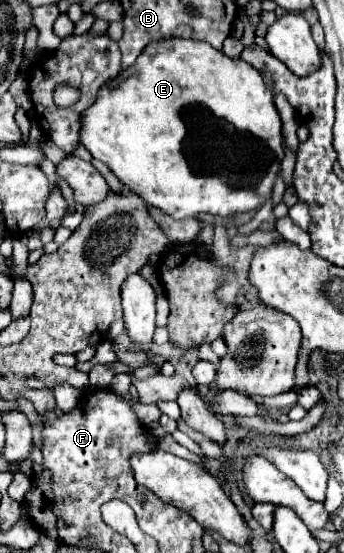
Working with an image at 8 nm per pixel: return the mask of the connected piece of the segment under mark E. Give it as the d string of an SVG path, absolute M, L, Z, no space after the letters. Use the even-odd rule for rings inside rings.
M181 37L151 41L129 67L127 77L121 73L99 89L95 103L81 113L79 123L81 145L103 161L131 193L173 219L199 213L231 215L261 207L271 195L283 159L281 117L263 75L203 41Z

